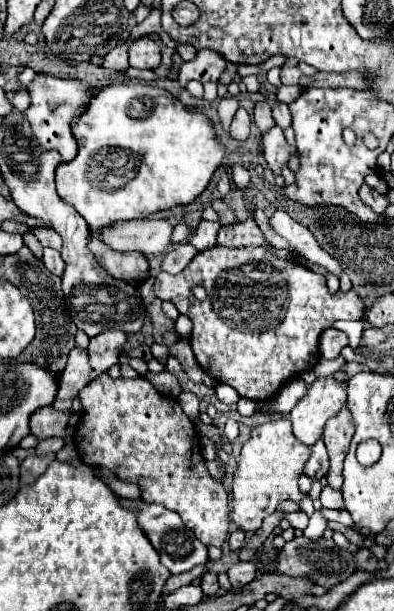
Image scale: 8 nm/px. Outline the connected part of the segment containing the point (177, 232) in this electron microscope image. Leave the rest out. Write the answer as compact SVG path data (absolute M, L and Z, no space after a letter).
M178 223L176 229L174 229L174 235L172 235L172 243L184 243L188 241L188 237L192 235L192 229L186 225L186 223Z

